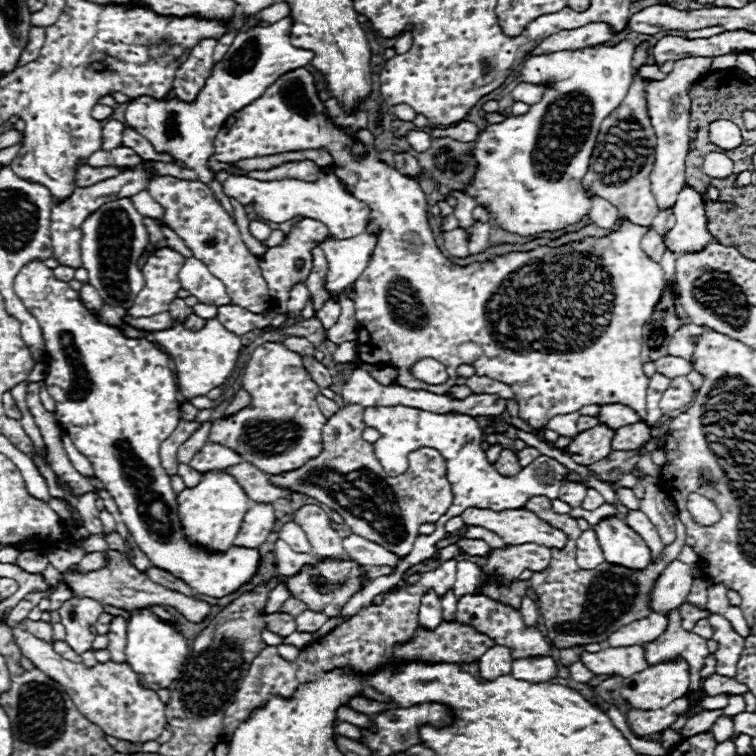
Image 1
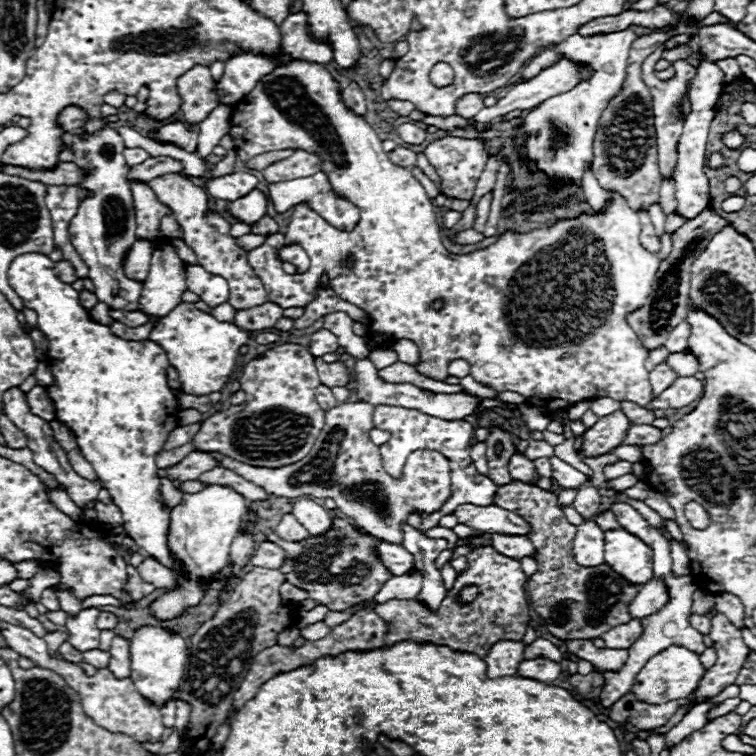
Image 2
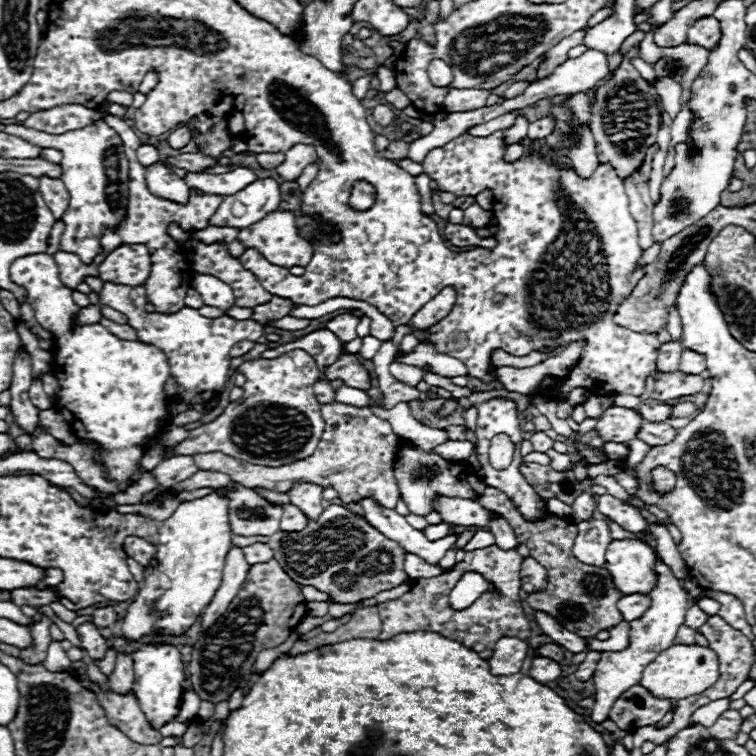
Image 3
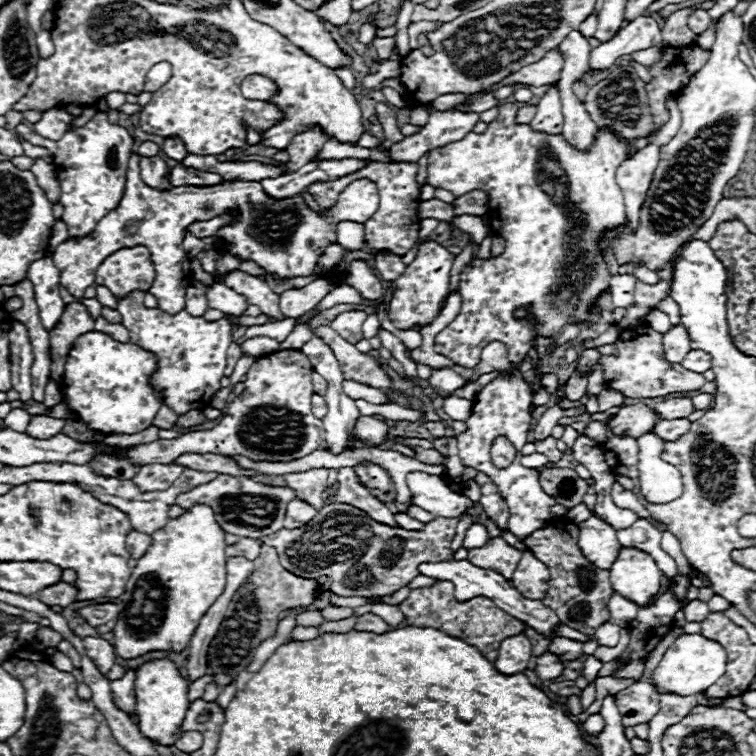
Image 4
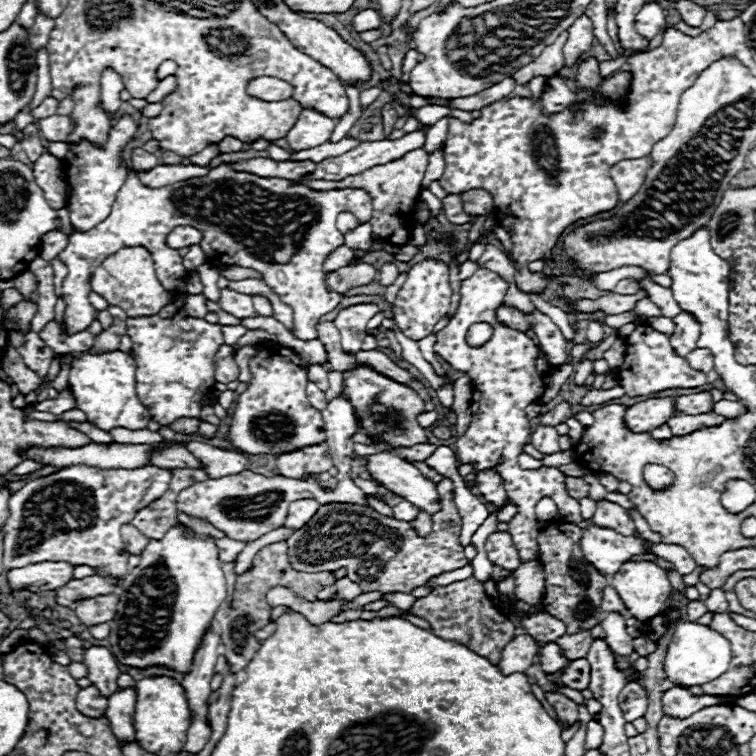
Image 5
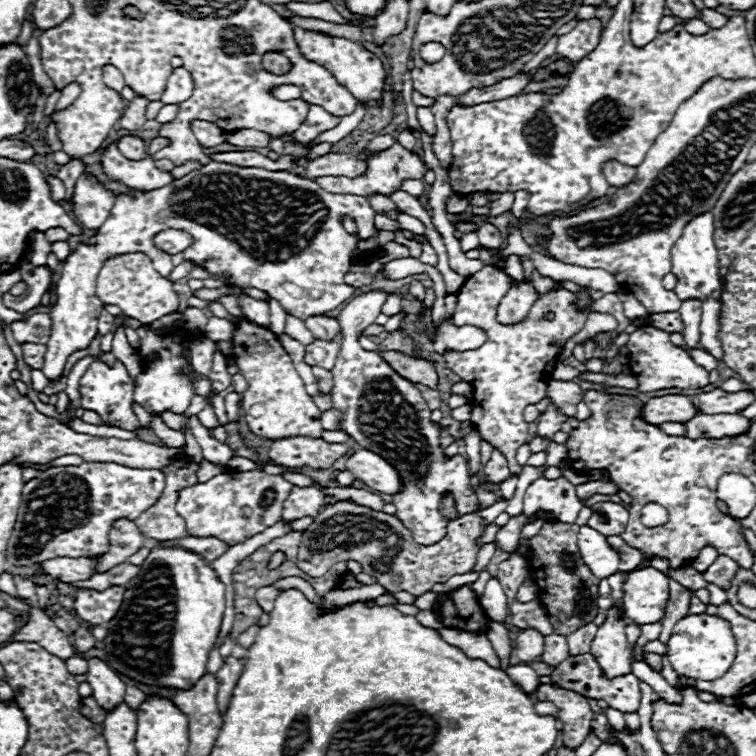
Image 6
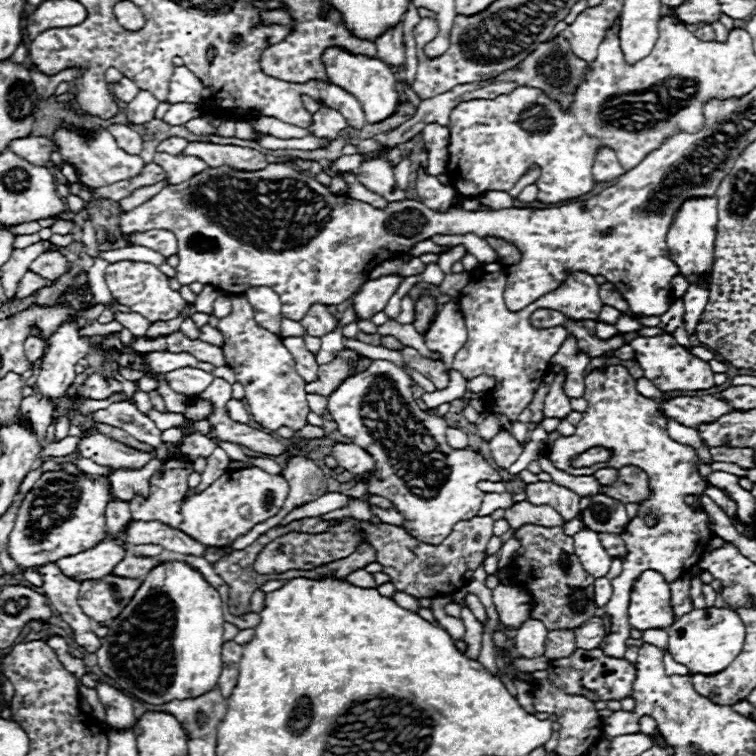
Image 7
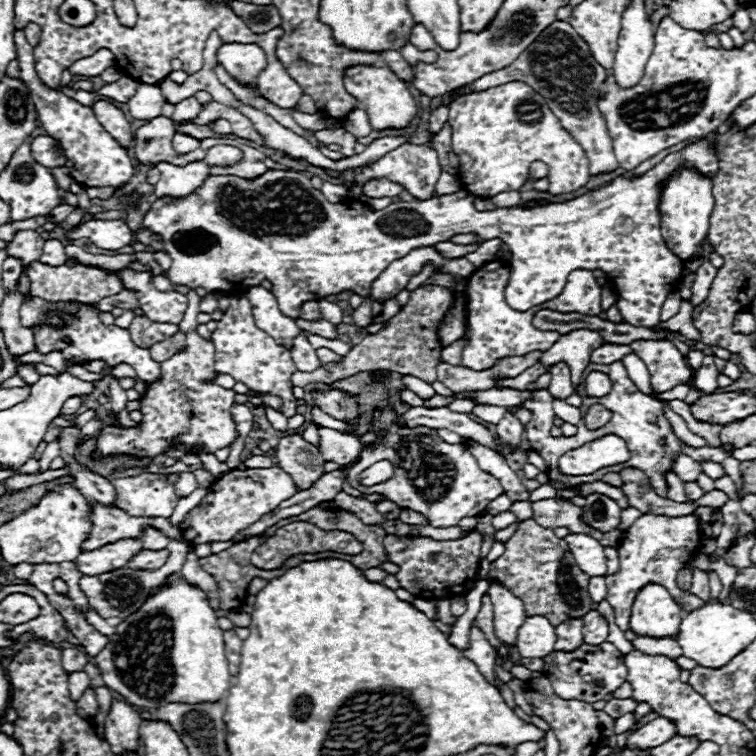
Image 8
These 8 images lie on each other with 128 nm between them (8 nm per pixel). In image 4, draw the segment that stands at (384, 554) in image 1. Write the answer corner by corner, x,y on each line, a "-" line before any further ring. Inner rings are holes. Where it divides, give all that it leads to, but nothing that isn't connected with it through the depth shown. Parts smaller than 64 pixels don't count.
452,560
452,562
444,562
444,564
420,564
420,574
428,576
428,578
436,578
436,580
452,580
456,588
455,598
459,602
472,600
472,596
488,596
498,608
506,610
510,616
516,616
518,620
522,620
526,626
534,628
538,634
550,638
554,634
554,628
560,624
558,616
546,608
540,600
528,600
524,598
508,580
504,580
498,572
492,570
484,570
478,568
474,564
470,564
468,560

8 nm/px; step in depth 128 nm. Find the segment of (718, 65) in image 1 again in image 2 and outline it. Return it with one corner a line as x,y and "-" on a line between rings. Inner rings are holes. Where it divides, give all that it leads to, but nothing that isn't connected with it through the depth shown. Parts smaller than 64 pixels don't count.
735,58
716,60
716,64
720,64
720,68
722,68
722,72
724,72
724,80
726,80
726,82
732,82
734,78
742,76
742,70
740,70
740,66
738,66
738,62
736,62

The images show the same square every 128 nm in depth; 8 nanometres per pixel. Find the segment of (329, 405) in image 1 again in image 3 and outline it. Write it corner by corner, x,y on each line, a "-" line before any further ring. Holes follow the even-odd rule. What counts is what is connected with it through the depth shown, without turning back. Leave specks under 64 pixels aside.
318,380
314,384
314,392
316,392
316,398
320,400
320,404
332,404
334,402
334,390
332,390
330,382

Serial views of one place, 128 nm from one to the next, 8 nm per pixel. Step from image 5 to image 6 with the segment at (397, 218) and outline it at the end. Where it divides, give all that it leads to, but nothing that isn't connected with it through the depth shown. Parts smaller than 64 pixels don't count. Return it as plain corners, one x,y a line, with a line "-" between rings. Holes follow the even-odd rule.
398,142
386,150
382,154
382,158
372,158
368,164
368,172
364,172
356,178
346,178
346,176
320,176
316,178
316,184
320,184
320,188
324,188
326,192
334,194
352,194
360,196
370,196
370,194
382,194
382,196
392,196
394,190
402,188
404,180
422,180
426,174
426,164
422,162
422,158
410,150
406,150
404,146
400,146

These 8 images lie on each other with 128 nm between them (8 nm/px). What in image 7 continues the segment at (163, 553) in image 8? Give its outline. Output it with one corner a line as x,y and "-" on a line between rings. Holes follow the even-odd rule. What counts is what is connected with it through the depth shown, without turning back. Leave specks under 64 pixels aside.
126,554
124,560
120,560
120,564
116,564
116,568
110,574
112,576
128,576
128,578
144,578
156,564
158,564
156,558

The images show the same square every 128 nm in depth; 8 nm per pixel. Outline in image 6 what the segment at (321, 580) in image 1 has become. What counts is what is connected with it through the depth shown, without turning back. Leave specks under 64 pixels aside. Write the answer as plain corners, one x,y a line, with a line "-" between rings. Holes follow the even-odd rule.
450,494
442,497
440,512
451,521
444,540
432,546
422,546
414,542
408,528
404,528
396,516
376,512
348,500
330,504
322,508
308,530
304,530
302,544
298,548
298,568
310,576
322,576
336,562
356,560
362,566
362,572
376,578
376,582
388,592
406,590
420,596
428,592
432,584
446,582
454,574
466,574
472,570
478,554
474,540
484,530
478,516
457,516
455,500

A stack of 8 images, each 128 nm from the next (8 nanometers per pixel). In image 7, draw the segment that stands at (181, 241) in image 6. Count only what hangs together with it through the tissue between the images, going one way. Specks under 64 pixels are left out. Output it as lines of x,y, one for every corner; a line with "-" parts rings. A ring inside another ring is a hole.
148,230
148,232
142,232
142,234
132,234
130,240
134,244
140,244
140,246
146,246
146,248
152,248
156,252
160,252
162,256
172,256
178,252
178,240
172,232
168,230

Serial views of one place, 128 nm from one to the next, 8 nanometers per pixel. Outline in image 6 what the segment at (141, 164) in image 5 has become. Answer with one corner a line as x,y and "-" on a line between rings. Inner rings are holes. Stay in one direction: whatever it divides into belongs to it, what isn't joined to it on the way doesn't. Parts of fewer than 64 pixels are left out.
124,136
118,142
118,150
122,152
122,156
128,156
130,160
150,158
150,154
146,152
146,144
140,138
136,138
136,136

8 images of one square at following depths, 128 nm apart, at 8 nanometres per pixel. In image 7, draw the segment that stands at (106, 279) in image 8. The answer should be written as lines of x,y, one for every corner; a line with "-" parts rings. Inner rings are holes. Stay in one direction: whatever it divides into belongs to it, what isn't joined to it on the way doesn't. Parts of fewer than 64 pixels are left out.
26,272
24,278
22,278
20,284
18,284
16,298
26,298
26,296
30,296
32,292
36,292
36,290
48,286
48,284
50,284
50,280
44,280
44,278
40,278
38,274
34,274
34,272

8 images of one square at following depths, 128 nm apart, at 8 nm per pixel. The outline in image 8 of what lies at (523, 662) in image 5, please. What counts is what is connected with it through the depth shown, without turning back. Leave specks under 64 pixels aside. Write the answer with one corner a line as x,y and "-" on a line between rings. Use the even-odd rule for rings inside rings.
528,616
518,630
516,650
522,658
544,658
554,650
556,632
544,616

